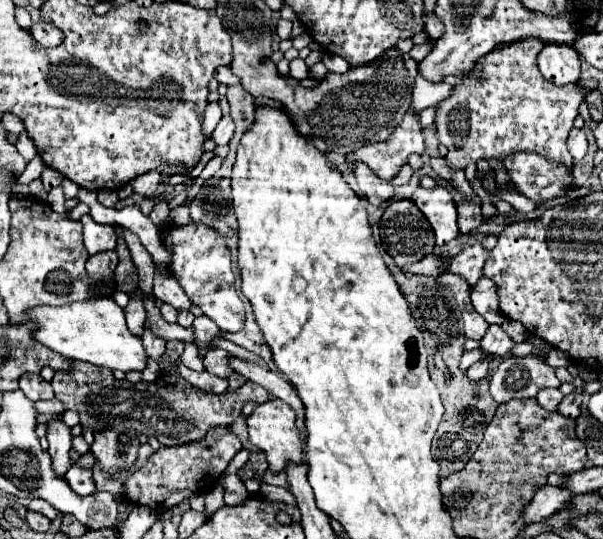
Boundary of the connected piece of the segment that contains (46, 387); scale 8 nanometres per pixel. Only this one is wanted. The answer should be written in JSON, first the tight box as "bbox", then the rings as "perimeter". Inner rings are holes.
{"bbox":[20,373,54,401],"perimeter":[[[26,373],[20,379],[20,389],[22,393],[30,399],[30,401],[48,401],[54,397],[52,385],[48,381],[44,381],[40,375],[36,373]]]}

